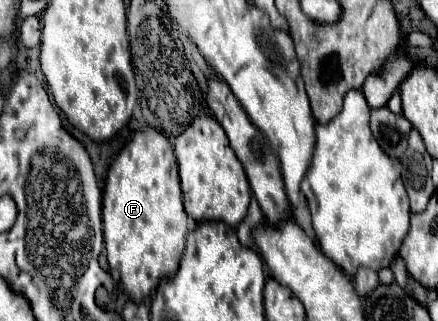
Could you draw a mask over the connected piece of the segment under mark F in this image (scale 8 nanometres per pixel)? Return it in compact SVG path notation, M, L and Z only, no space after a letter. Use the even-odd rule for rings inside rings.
M147 126L133 132L131 140L125 144L125 148L121 148L107 172L103 192L103 236L107 248L107 262L117 274L125 292L135 302L141 302L145 296L149 296L157 288L161 278L171 276L179 268L179 260L183 256L187 236L187 212L183 208L177 170L179 164L175 160L169 140L161 132L155 132L155 128Z

